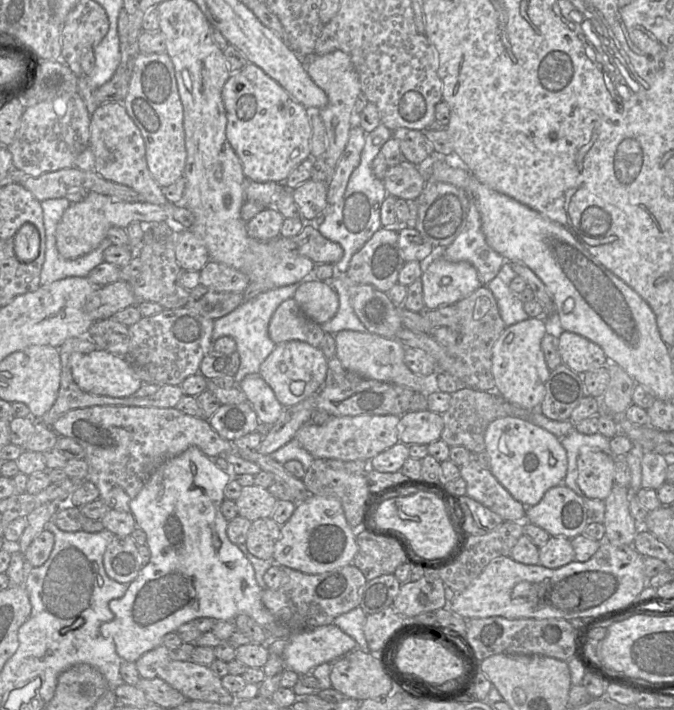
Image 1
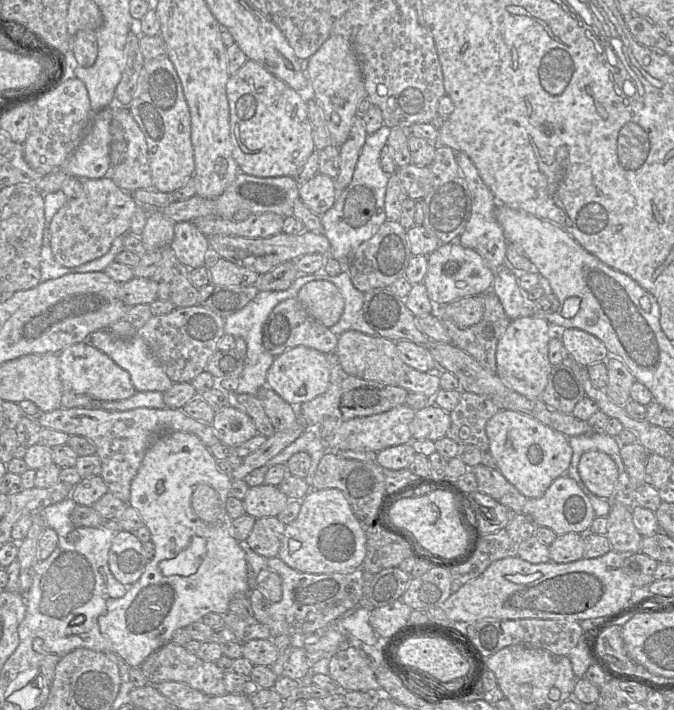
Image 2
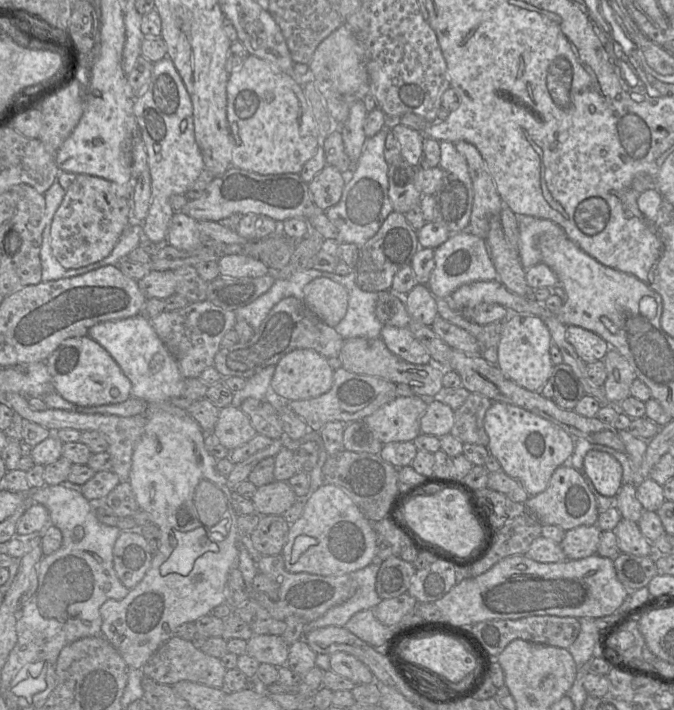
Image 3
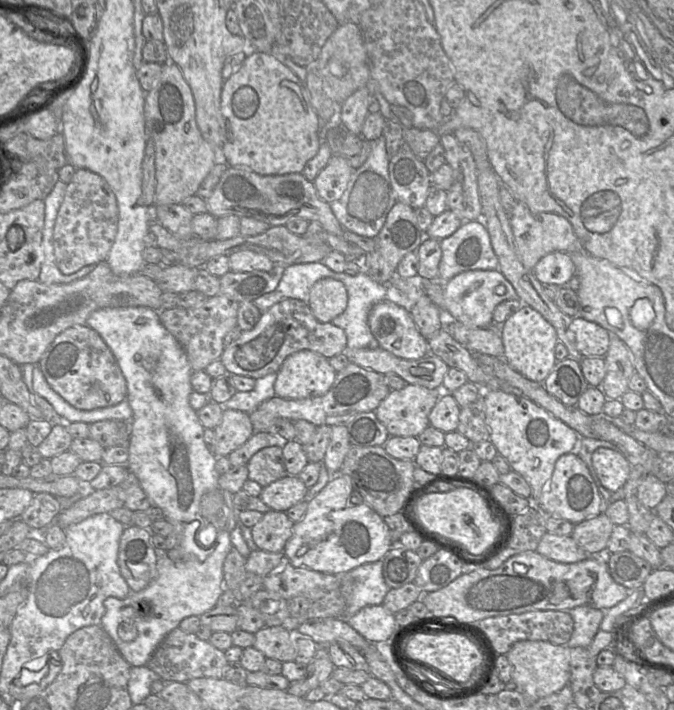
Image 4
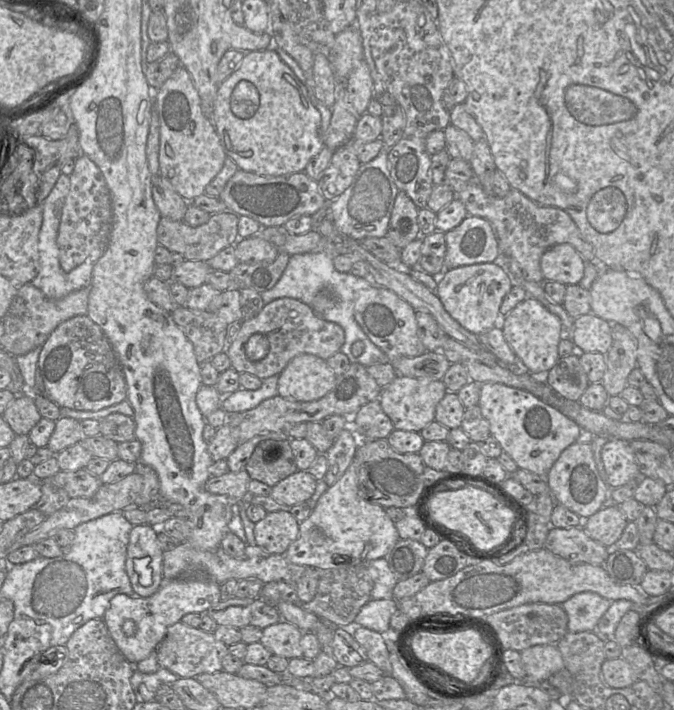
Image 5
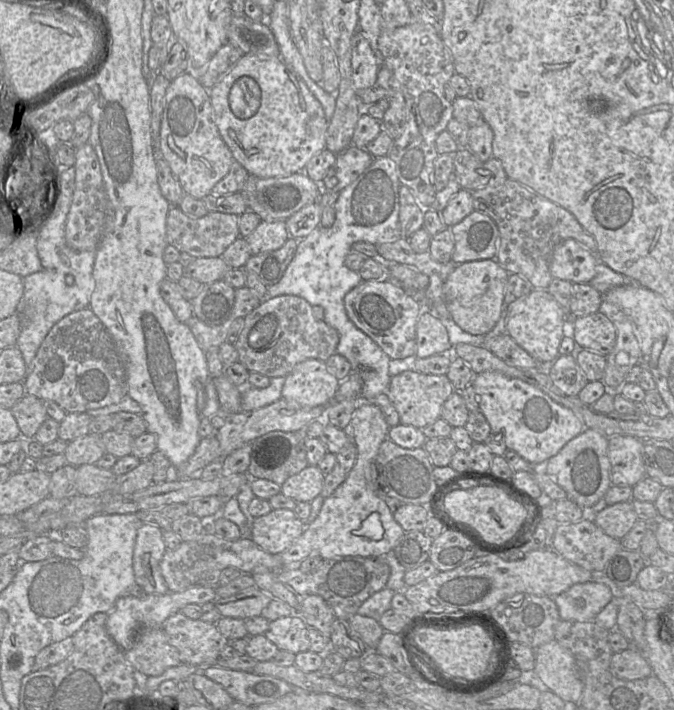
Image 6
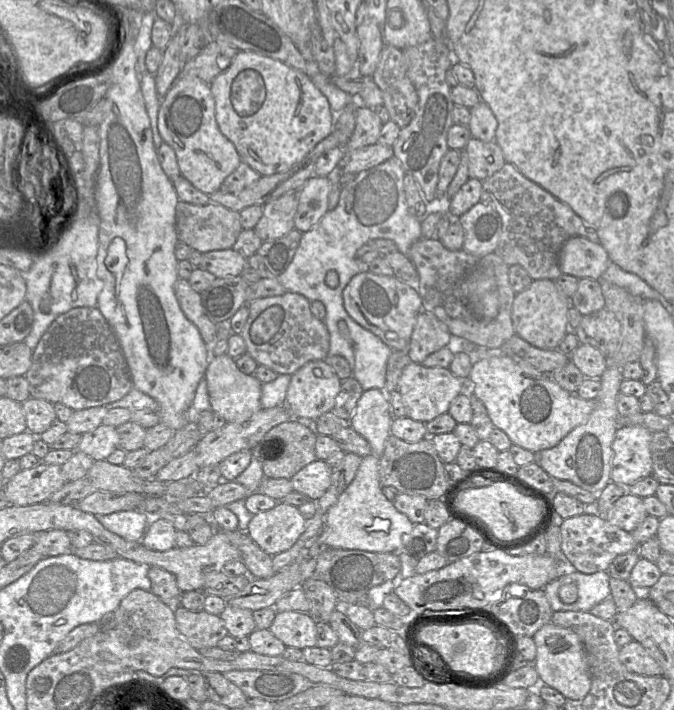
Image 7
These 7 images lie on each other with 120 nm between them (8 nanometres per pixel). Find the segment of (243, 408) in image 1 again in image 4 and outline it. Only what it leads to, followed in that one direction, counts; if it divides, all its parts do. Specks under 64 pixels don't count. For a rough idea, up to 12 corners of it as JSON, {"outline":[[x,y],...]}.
{"outline":[[224,409],[214,428],[216,457],[228,456],[253,434],[249,414]]}

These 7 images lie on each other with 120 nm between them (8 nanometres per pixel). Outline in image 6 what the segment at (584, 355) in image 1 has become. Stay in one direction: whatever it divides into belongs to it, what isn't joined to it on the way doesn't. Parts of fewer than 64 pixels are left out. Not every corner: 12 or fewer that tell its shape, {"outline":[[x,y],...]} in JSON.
{"outline":[[604,312],[577,317],[574,340],[607,356],[617,329]]}

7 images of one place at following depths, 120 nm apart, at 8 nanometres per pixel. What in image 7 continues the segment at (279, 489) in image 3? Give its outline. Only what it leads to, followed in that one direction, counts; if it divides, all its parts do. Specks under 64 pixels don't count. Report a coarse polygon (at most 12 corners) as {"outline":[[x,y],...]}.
{"outline":[[326,461],[291,478],[293,490],[317,502],[330,487]]}

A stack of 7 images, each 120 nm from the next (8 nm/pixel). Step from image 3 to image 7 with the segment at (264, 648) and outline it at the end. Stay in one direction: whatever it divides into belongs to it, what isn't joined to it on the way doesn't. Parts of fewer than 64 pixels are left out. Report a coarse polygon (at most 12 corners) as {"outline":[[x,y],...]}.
{"outline":[[276,612],[269,629],[286,647],[316,646],[307,612]]}

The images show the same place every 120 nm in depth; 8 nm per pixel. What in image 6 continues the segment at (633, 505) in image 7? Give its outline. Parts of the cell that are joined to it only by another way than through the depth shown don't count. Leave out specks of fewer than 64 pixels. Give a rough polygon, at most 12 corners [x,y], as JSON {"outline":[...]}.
{"outline":[[631,501],[607,505],[591,518],[621,540],[638,520]]}

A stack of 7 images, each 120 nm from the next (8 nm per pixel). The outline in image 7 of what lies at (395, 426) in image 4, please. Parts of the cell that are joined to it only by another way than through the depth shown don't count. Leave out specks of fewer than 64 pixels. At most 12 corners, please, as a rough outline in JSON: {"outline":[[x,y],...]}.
{"outline":[[404,367],[406,417],[423,423],[448,412],[464,391],[449,368]]}

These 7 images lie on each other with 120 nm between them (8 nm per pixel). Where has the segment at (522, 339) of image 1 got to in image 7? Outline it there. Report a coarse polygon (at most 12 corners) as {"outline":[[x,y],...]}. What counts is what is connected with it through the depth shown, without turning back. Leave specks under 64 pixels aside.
{"outline":[[533,280],[513,300],[516,335],[557,349],[571,298],[554,280]]}

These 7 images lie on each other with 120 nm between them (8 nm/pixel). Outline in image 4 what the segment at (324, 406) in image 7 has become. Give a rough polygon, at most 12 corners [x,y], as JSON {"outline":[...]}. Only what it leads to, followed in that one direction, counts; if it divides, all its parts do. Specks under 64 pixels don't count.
{"outline":[[298,351],[277,372],[275,395],[322,396],[336,373],[323,355]]}

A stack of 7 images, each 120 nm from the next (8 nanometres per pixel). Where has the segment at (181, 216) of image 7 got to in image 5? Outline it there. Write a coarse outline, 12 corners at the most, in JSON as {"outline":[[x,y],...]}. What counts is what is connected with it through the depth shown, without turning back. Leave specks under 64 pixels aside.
{"outline":[[235,213],[205,224],[161,217],[157,242],[187,261],[208,262],[238,241]]}

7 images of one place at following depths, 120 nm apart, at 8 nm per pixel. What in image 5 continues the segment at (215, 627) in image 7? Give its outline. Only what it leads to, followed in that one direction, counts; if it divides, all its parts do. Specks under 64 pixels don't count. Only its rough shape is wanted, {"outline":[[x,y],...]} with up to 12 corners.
{"outline":[[179,621],[156,649],[180,678],[222,670],[228,646]]}

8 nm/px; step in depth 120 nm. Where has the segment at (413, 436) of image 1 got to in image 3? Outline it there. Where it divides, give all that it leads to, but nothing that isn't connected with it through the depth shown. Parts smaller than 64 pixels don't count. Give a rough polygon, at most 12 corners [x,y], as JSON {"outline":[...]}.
{"outline":[[433,397],[420,421],[421,433],[450,433],[454,410]]}

